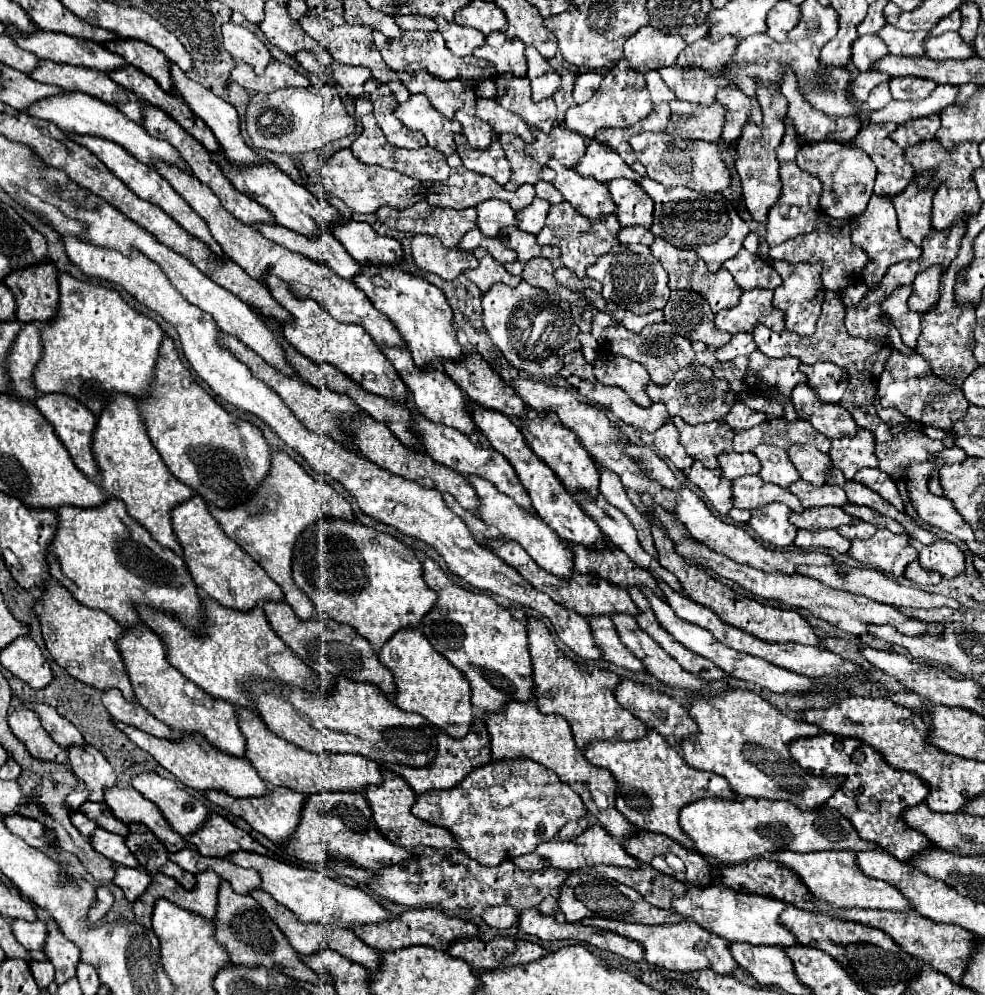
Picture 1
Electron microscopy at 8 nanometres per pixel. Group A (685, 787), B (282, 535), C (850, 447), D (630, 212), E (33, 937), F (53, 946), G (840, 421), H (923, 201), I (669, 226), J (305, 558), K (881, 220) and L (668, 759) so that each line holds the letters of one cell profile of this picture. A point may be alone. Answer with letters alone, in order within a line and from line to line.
A L
B
C
D
E
F
G
H
I
J
K

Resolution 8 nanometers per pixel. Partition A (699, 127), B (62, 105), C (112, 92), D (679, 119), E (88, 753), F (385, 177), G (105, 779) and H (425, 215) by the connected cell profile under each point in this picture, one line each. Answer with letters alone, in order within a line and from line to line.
A D
B
C
E G
F
H

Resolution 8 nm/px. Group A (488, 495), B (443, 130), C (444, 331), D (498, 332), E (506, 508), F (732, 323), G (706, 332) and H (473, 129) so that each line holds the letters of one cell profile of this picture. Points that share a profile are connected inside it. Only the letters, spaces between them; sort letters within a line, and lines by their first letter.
A E
B
C
D
F
G
H

